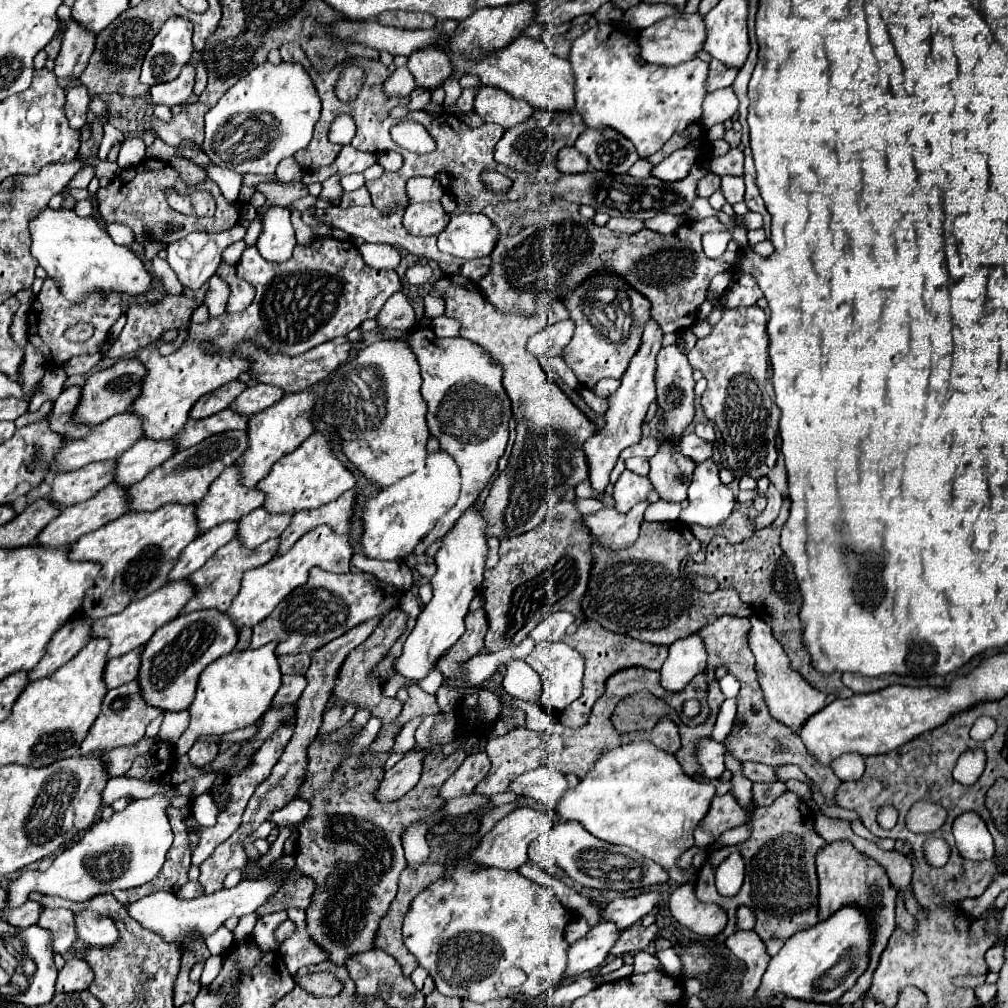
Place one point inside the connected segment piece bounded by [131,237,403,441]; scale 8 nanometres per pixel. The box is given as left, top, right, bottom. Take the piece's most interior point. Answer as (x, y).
(324, 291)

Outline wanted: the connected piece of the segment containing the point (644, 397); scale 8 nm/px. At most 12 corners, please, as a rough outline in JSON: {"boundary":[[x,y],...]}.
{"boundary":[[651,319],[607,425],[583,443],[595,499],[619,453],[641,439],[655,401],[655,357],[663,333]]}

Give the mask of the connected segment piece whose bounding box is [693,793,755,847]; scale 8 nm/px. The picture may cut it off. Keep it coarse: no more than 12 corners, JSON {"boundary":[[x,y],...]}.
{"boundary":[[731,793],[715,795],[693,837],[707,847],[717,837],[747,821],[743,807]]}

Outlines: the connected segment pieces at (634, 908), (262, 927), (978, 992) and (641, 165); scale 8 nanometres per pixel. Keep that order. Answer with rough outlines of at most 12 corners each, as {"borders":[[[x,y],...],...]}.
{"borders":[[[659,893],[615,897],[601,921],[621,931],[641,921],[659,903]],[[285,911],[257,919],[253,939],[263,951],[277,953],[275,929],[287,919]],[[996,984],[975,988],[975,996],[984,1004],[997,993]],[[639,159],[627,173],[635,179],[651,175],[653,165]]]}

